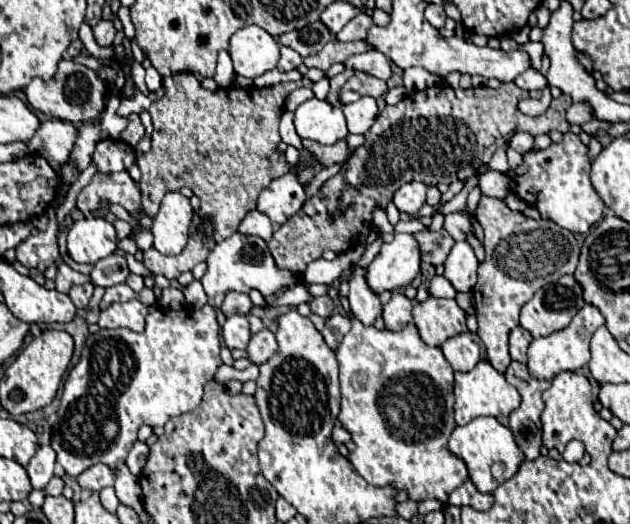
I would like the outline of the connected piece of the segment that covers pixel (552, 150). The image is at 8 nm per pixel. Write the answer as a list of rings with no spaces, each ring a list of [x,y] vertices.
[[[573,132],[565,134],[563,142],[551,144],[545,150],[529,150],[523,154],[523,162],[517,168],[505,172],[511,180],[511,190],[523,202],[537,208],[541,218],[549,218],[573,234],[587,234],[591,226],[603,218],[605,210],[603,200],[589,180],[591,158],[587,152],[589,148]]]

